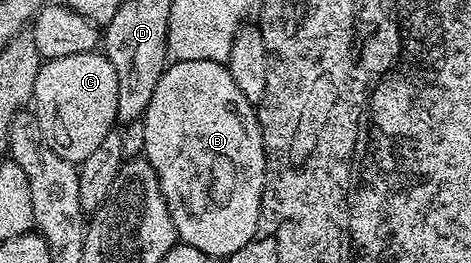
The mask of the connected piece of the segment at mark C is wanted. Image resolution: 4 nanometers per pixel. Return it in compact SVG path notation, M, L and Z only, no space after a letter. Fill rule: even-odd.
M91 50L73 53L72 56L48 59L42 64L40 71L34 72L35 90L33 92L33 114L41 125L41 133L45 141L65 161L80 165L91 153L96 152L106 135L117 123L118 79L113 65L103 53Z

